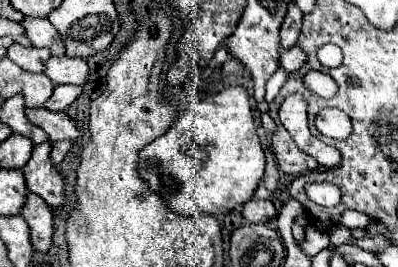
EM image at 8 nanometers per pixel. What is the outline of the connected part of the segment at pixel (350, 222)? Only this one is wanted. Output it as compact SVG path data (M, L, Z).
M344 211L342 219L340 219L340 223L348 229L364 229L366 223L370 223L370 221L372 221L370 217L366 217L362 213L356 213L356 211Z

